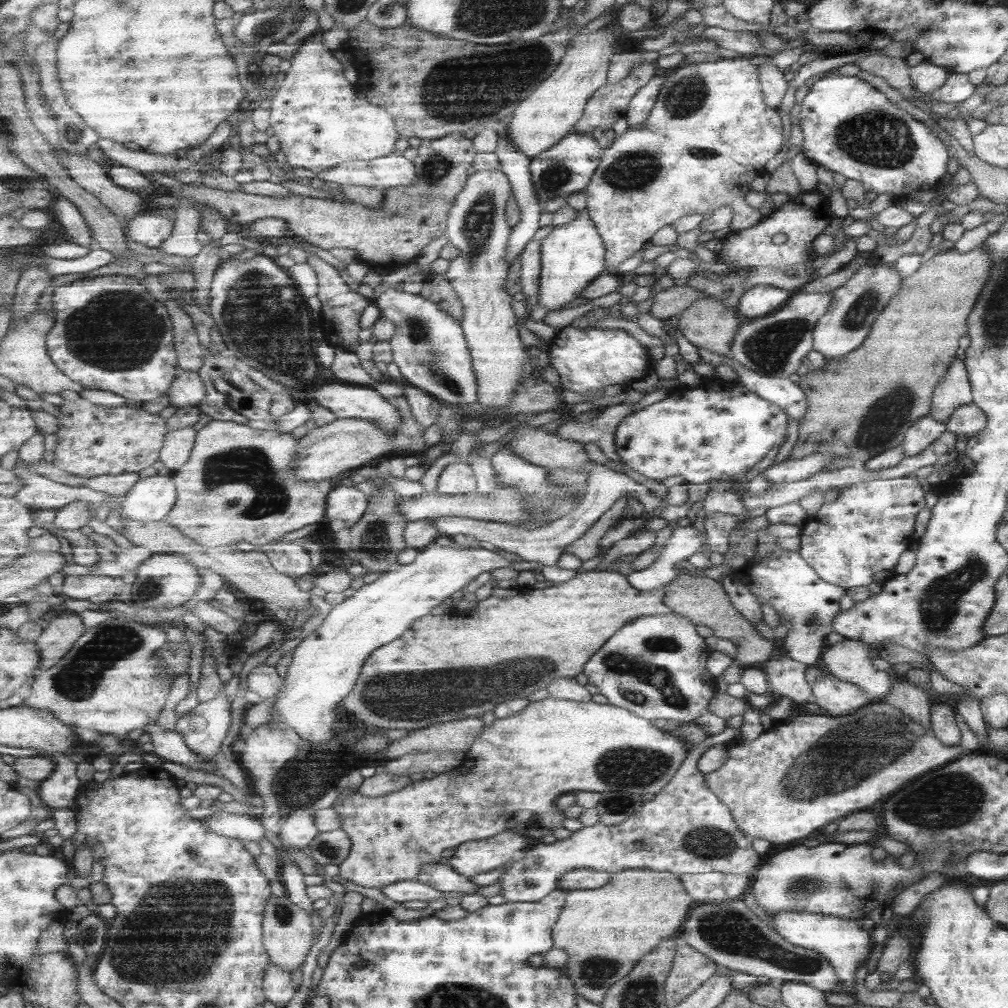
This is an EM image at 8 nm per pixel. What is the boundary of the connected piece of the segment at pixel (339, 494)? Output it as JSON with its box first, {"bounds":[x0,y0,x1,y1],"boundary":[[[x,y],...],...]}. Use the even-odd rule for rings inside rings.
{"bounds":[324,485,370,528],"boundary":[[[335,485],[329,494],[324,521],[343,520],[348,528],[366,515],[370,507],[370,495],[364,494],[356,486]]]}

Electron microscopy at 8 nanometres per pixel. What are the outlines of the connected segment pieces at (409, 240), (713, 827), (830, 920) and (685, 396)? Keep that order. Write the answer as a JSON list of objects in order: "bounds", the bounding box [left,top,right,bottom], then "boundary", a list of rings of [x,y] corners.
[{"bounds":[169,134,477,270],"boundary":[[[449,134],[436,140],[424,140],[418,149],[418,155],[413,160],[419,171],[418,182],[410,187],[393,188],[385,191],[385,199],[379,207],[367,208],[360,203],[335,202],[335,200],[309,198],[299,195],[274,198],[264,195],[247,194],[245,192],[228,192],[201,185],[191,188],[189,185],[181,189],[169,190],[170,196],[178,198],[193,198],[195,202],[207,204],[217,209],[223,216],[227,216],[230,222],[247,226],[261,219],[276,218],[284,220],[288,224],[291,235],[299,240],[308,242],[313,246],[319,246],[330,251],[334,248],[346,248],[356,250],[361,262],[371,264],[375,268],[393,270],[415,262],[417,256],[424,256],[423,248],[431,244],[433,240],[445,236],[448,231],[448,218],[453,205],[458,200],[459,194],[464,190],[468,182],[469,168],[473,166],[473,158],[477,156],[477,149],[473,139],[465,138],[464,134]]]},{"bounds":[501,727,760,902],"boundary":[[[726,727],[720,733],[707,735],[704,740],[689,747],[688,754],[681,762],[680,768],[668,784],[653,798],[645,801],[629,820],[615,826],[607,826],[599,822],[596,825],[582,827],[573,831],[565,840],[556,840],[553,844],[535,843],[532,848],[507,865],[506,873],[501,878],[501,896],[507,902],[539,902],[560,885],[564,874],[577,869],[591,869],[605,873],[620,873],[629,869],[647,869],[657,872],[668,872],[674,875],[703,874],[717,871],[723,874],[741,874],[753,870],[760,858],[751,848],[750,840],[738,831],[729,810],[708,789],[704,782],[697,761],[701,754],[711,745],[719,742],[730,742],[740,738],[740,730]]]},{"bounds":[769,910,874,994],"boundary":[[[782,910],[769,917],[773,918],[773,925],[771,925],[773,930],[785,942],[791,946],[812,950],[822,956],[833,968],[833,972],[842,986],[841,989],[847,988],[849,994],[855,994],[853,989],[855,970],[867,958],[874,943],[870,932],[865,931],[860,923],[848,918],[795,910]]]},{"bounds":[617,384,787,484],"boundary":[[[742,384],[721,390],[700,386],[678,388],[668,392],[663,400],[649,404],[626,416],[617,427],[617,452],[624,464],[649,478],[661,481],[679,476],[684,483],[701,484],[707,480],[742,478],[744,474],[771,450],[783,444],[787,416],[779,408],[749,392]]]}]

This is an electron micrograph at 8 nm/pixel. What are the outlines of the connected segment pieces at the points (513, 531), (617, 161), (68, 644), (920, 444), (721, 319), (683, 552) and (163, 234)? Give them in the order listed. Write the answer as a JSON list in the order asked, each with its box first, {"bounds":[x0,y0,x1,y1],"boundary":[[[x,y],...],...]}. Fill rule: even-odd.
[{"bounds":[432,464,661,566],"boundary":[[[596,464],[589,469],[587,493],[584,494],[583,501],[580,505],[564,517],[558,518],[556,521],[550,522],[549,526],[537,528],[535,530],[527,530],[522,526],[513,526],[513,524],[468,519],[461,517],[440,517],[432,519],[433,526],[437,528],[439,534],[444,537],[452,538],[456,534],[472,537],[474,540],[491,543],[499,550],[512,553],[521,558],[525,562],[537,562],[542,566],[557,565],[557,561],[564,554],[564,550],[569,544],[577,542],[582,538],[587,530],[617,502],[624,496],[633,496],[641,502],[644,507],[642,518],[652,513],[661,502],[661,499],[655,497],[651,490],[647,489],[643,484],[639,484],[633,478],[627,477],[623,472],[617,472],[605,464]]]},{"bounds":[586,56,783,268],"boundary":[[[750,56],[741,59],[719,60],[717,62],[703,62],[697,65],[683,66],[680,65],[673,70],[671,75],[665,78],[665,83],[661,85],[659,93],[655,98],[645,123],[637,128],[629,128],[621,137],[616,137],[615,141],[605,148],[598,169],[595,171],[591,183],[587,186],[586,194],[588,195],[588,204],[586,209],[589,211],[593,222],[600,230],[601,236],[606,244],[606,262],[609,268],[617,268],[619,264],[623,264],[627,258],[631,258],[633,254],[637,254],[639,250],[645,248],[645,242],[649,240],[649,236],[653,236],[656,230],[661,226],[672,224],[673,221],[679,220],[679,216],[684,217],[688,214],[700,214],[705,212],[713,212],[719,206],[729,206],[732,208],[732,219],[728,226],[731,231],[738,231],[752,224],[755,224],[761,217],[758,209],[754,209],[747,205],[744,197],[750,190],[748,187],[755,176],[763,174],[765,171],[763,165],[769,160],[773,160],[776,154],[779,154],[779,148],[783,144],[782,124],[777,113],[777,109],[768,108],[762,100],[759,82],[757,81],[757,66],[751,64]]]},{"bounds":[36,614,85,670],"boundary":[[[62,614],[46,624],[42,635],[36,640],[39,647],[41,670],[59,664],[60,660],[85,634],[85,624],[77,614]]]},{"bounds":[899,416,945,457],"boundary":[[[923,416],[905,431],[899,445],[905,457],[915,456],[945,431],[943,424],[930,416]]]},{"bounds":[677,295,741,356],"boundary":[[[706,295],[698,298],[677,317],[677,327],[681,336],[695,348],[714,352],[717,356],[730,356],[731,341],[737,333],[737,326],[741,323],[735,308],[726,309],[721,299]]]},{"bounds":[629,526,706,592],"boundary":[[[691,526],[674,527],[657,558],[644,570],[637,570],[629,575],[629,582],[643,592],[661,589],[679,574],[675,565],[687,561],[689,556],[701,549],[703,543],[706,543],[706,534],[699,534]]]},{"bounds":[126,213,175,248],"boundary":[[[142,213],[137,218],[127,220],[126,232],[133,240],[149,248],[160,248],[165,240],[172,235],[175,219]]]}]

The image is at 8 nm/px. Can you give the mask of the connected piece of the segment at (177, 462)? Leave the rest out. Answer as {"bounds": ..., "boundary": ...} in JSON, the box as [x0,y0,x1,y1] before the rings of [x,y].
{"bounds":[160,425,197,472],"boundary":[[[193,425],[168,432],[164,448],[160,452],[160,461],[171,472],[181,468],[189,460],[196,443],[197,433]]]}

